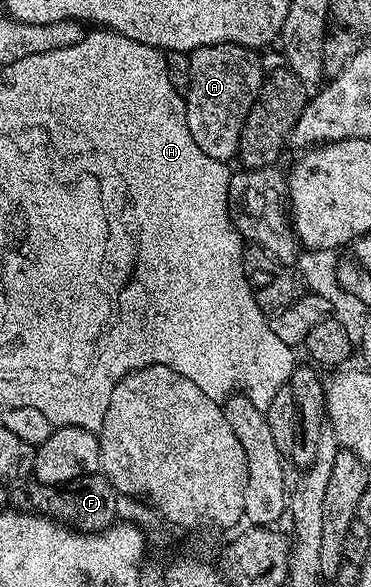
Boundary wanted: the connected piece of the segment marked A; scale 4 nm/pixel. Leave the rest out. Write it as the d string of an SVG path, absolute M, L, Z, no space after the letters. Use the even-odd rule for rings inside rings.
M229 42L203 46L190 54L190 84L186 91L190 136L194 136L194 144L206 156L225 164L236 158L242 124L246 124L246 116L266 77L266 69L256 54L259 53L251 46Z

